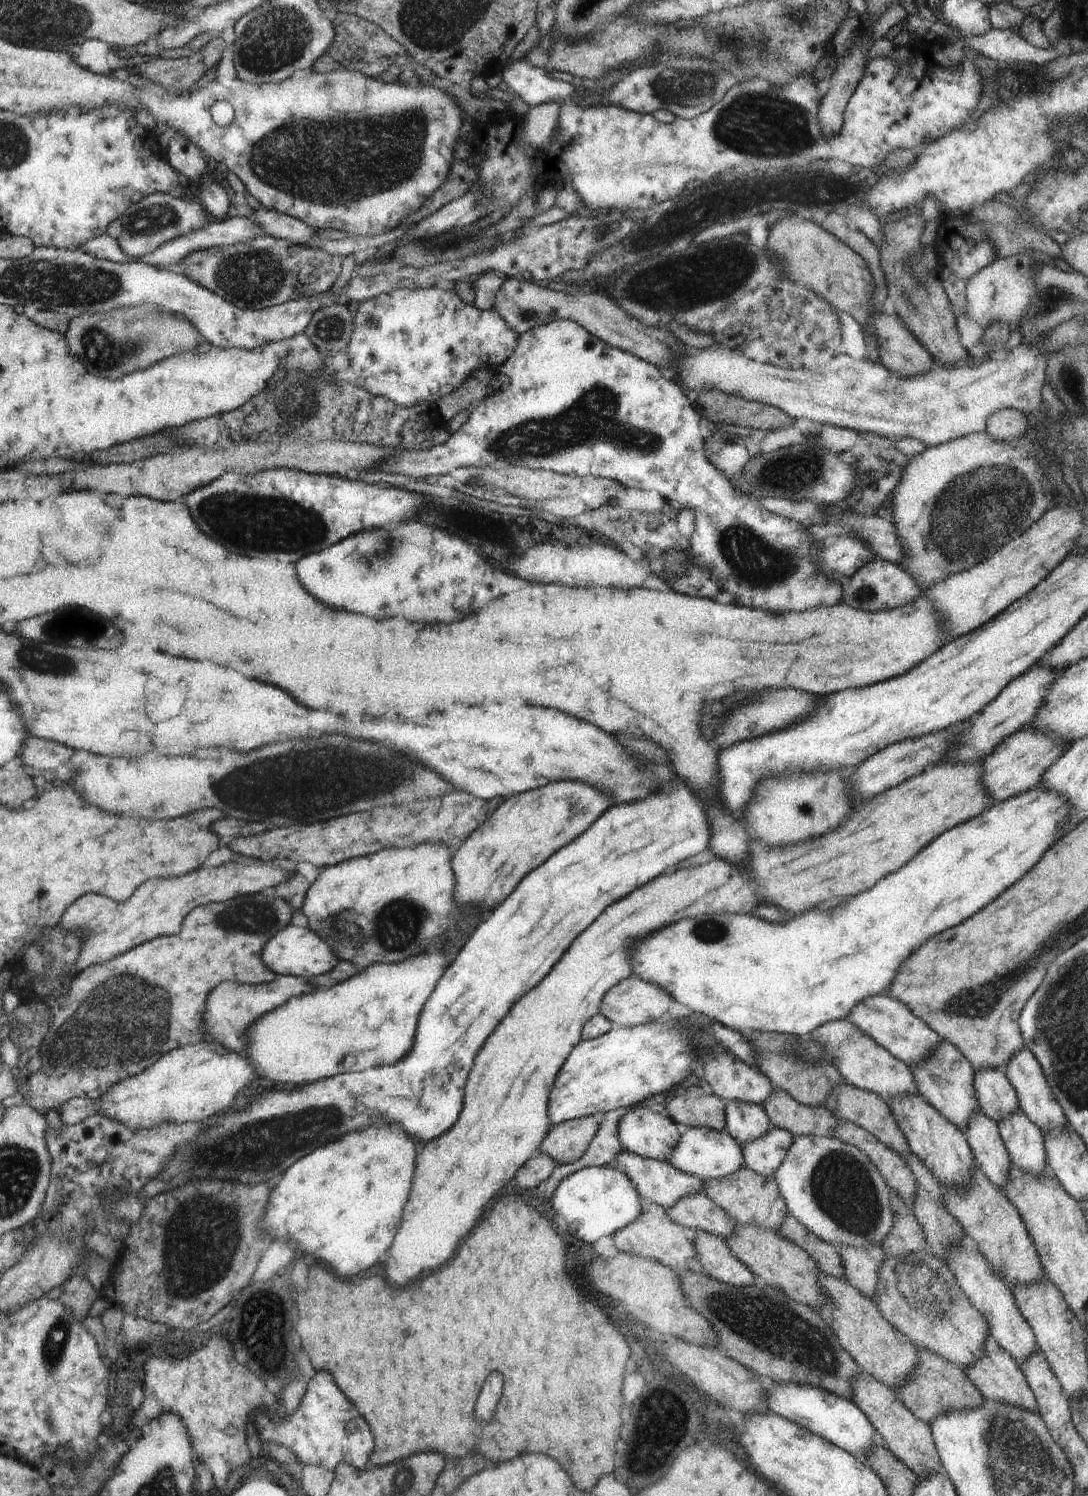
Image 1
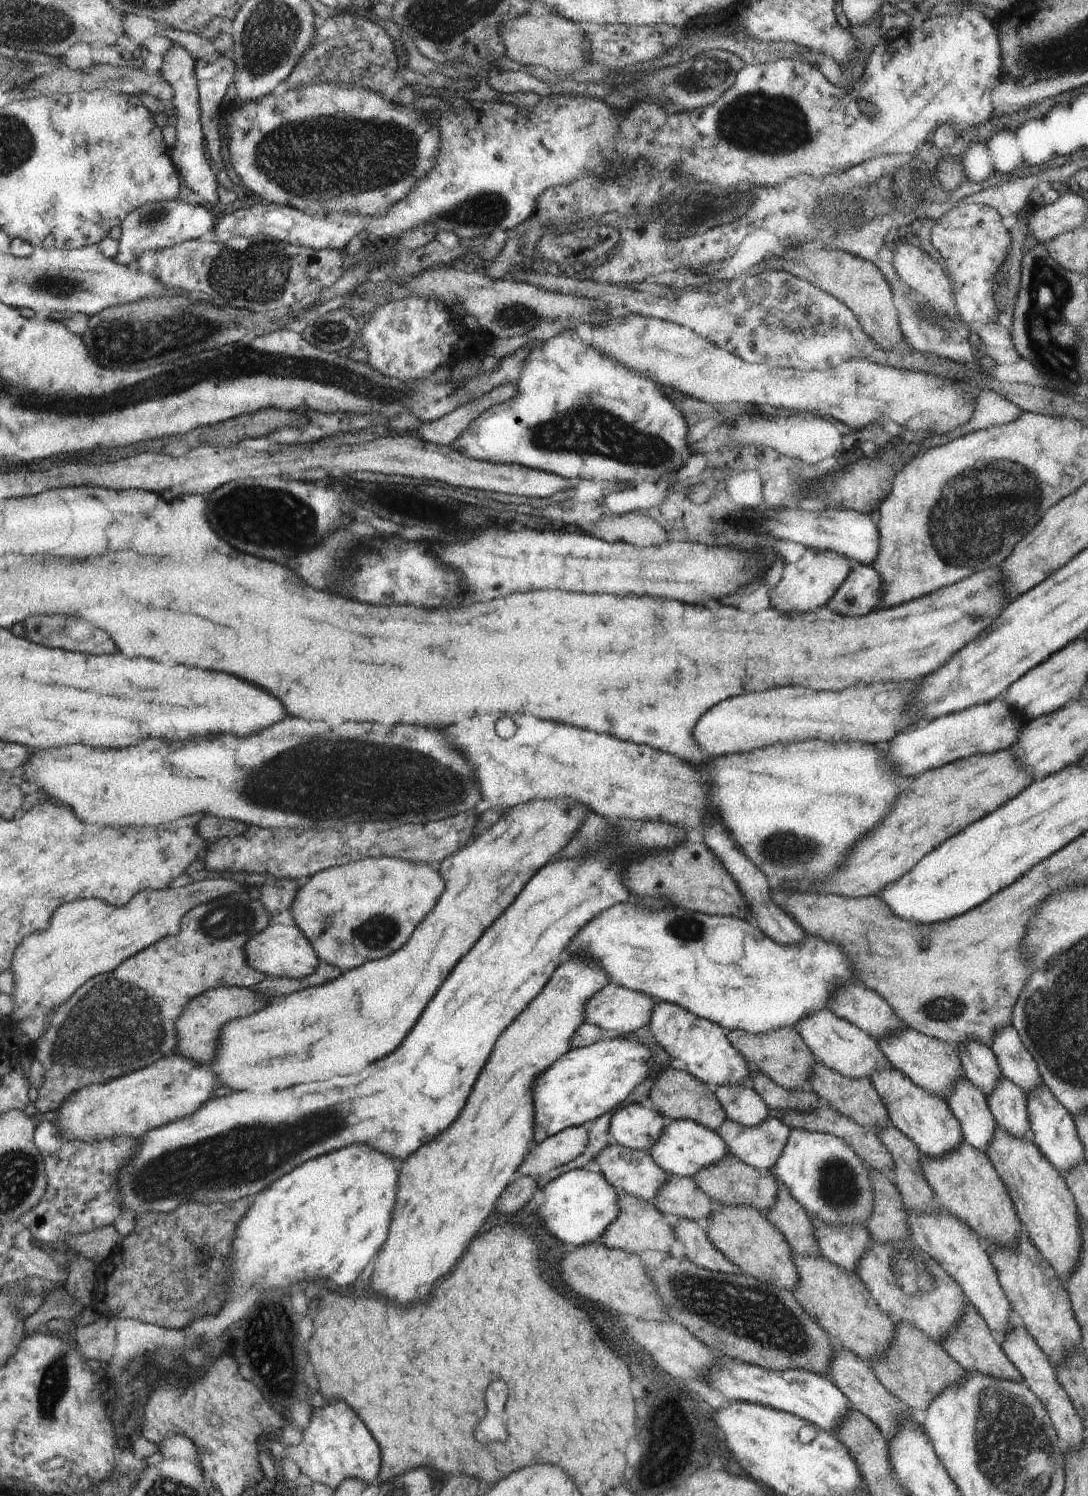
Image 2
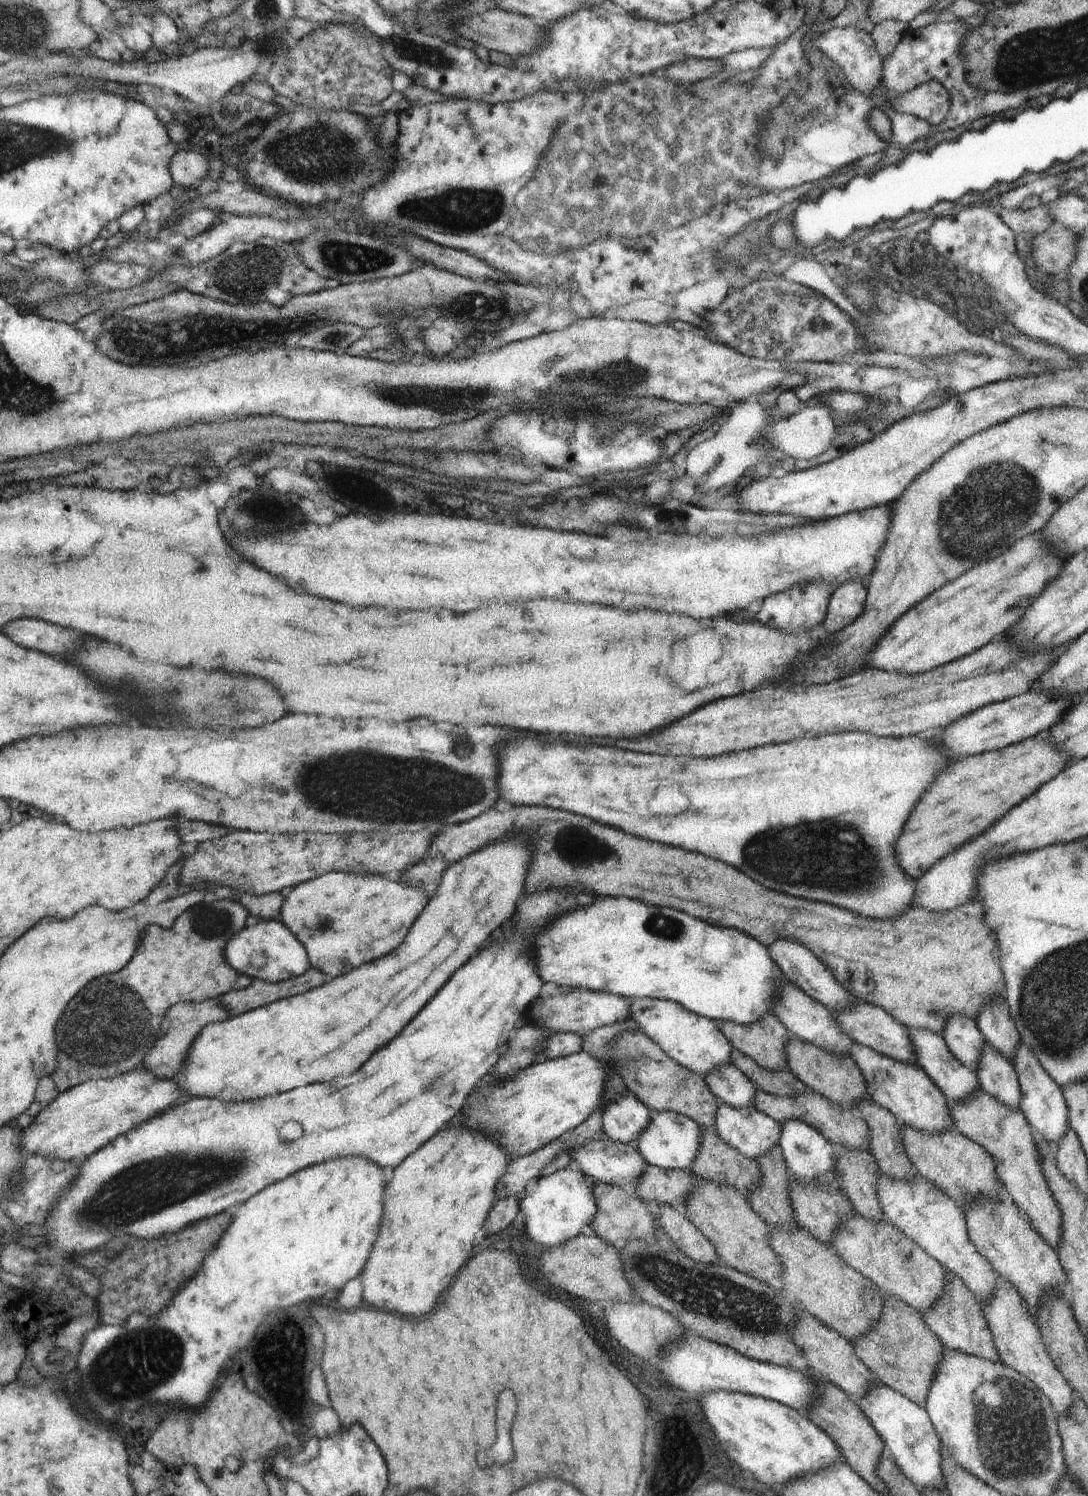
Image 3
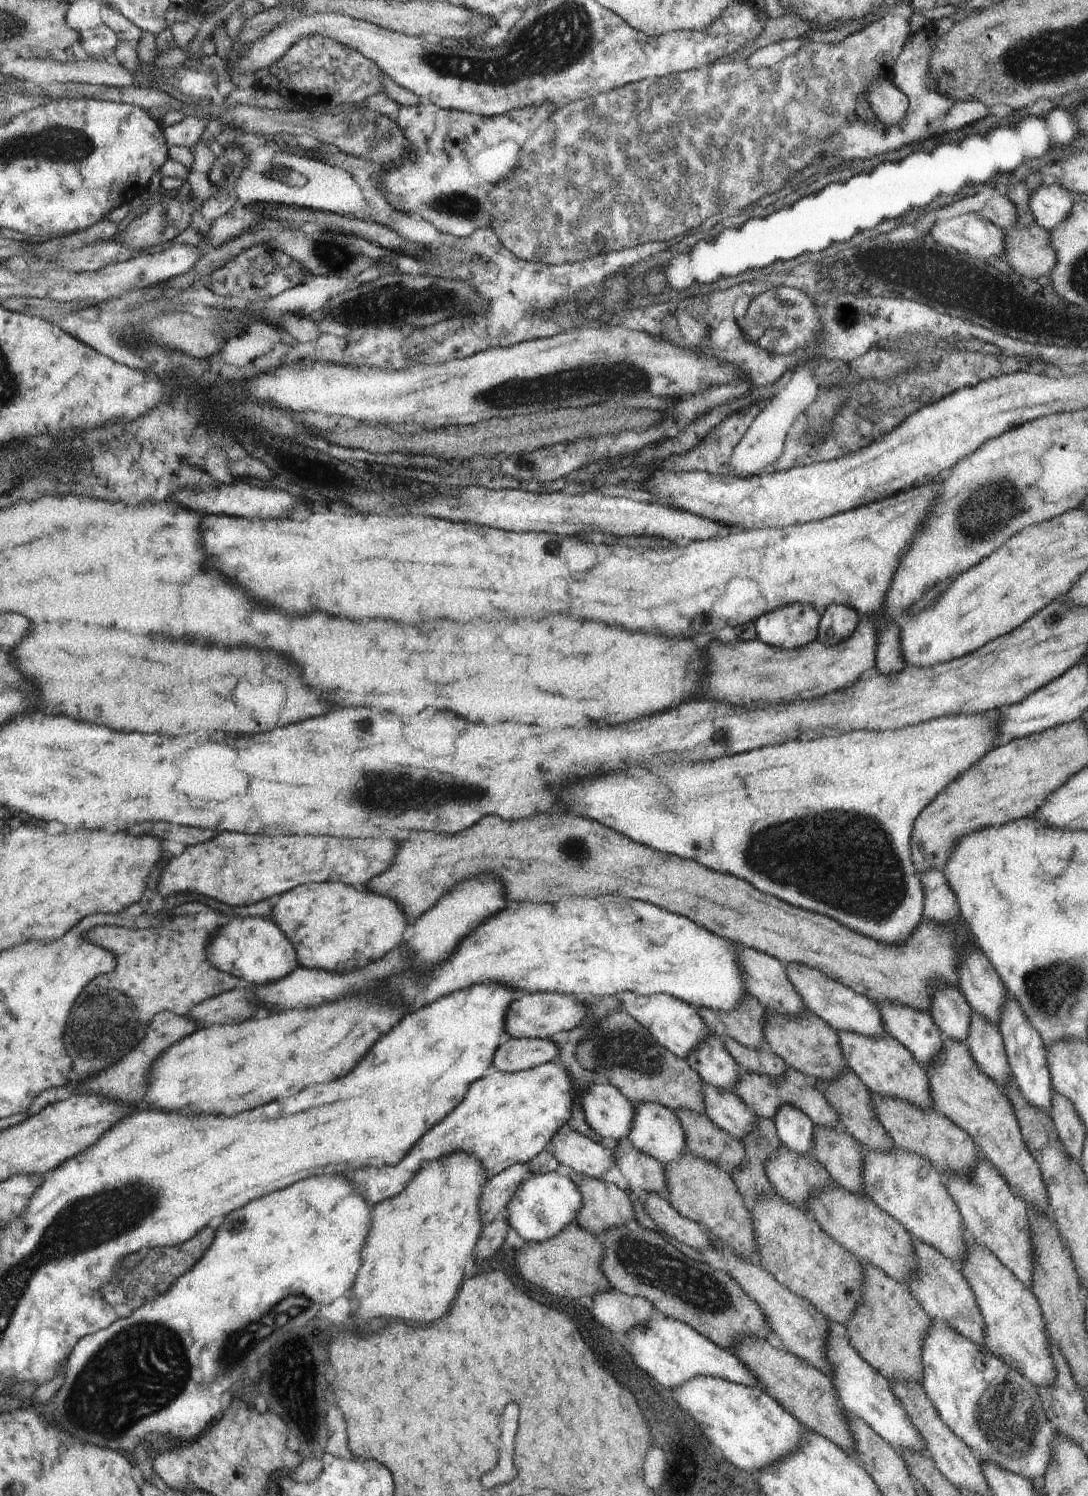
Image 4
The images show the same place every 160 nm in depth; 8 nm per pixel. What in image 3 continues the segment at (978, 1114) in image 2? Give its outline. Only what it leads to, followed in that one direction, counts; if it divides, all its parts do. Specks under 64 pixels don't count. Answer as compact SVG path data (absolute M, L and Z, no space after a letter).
M906 1027L915 1051L917 1065L933 1080L934 1084L944 1093L948 1100L957 1101L980 1089L979 1080L974 1071L966 1068L950 1052L943 1036L928 1029Z

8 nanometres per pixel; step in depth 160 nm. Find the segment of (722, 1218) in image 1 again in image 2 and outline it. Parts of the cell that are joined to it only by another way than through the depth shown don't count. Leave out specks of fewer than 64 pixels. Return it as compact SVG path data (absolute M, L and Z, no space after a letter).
M668 1175L668 1182L664 1188L660 1188L658 1196L654 1198L653 1206L662 1214L677 1216L678 1219L698 1221L708 1218L715 1211L715 1204L711 1199L695 1184L693 1178L684 1178L676 1175Z

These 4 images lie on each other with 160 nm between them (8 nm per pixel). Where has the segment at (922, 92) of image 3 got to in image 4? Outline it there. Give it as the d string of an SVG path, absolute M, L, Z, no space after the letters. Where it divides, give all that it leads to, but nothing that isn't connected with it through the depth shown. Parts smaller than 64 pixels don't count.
M876 78L869 83L865 93L866 99L876 119L880 119L887 127L900 127L909 108L909 98L891 80Z

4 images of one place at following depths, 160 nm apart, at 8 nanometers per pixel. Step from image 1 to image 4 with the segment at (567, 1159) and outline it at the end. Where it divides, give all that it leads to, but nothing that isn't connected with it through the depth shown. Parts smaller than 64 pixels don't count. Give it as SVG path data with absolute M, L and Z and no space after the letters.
M516 1163L485 1182L478 1205L480 1218L485 1226L504 1216L508 1201L516 1188L531 1176L529 1163Z

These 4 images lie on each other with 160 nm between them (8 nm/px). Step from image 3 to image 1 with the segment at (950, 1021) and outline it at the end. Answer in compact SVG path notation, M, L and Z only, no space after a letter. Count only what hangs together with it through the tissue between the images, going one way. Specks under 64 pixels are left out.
M984 1067L976 1069L973 1073L979 1108L997 1124L1007 1114L1020 1109L1016 1091L1004 1070Z

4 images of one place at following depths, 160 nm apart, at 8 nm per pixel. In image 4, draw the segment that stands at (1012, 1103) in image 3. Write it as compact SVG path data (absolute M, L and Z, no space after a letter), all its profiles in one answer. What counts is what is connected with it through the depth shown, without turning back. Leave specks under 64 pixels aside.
M976 1011L971 1012L970 1020L965 1045L980 1070L998 1086L1005 1088L1012 1076L1000 1030Z

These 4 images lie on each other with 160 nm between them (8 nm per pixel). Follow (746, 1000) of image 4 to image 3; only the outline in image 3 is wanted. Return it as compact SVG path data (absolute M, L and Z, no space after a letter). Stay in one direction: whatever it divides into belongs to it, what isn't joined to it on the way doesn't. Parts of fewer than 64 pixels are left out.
M773 1013L747 1025L730 1021L714 1021L731 1046L749 1056L769 1071L788 1069L783 1048L791 1037L780 1019Z

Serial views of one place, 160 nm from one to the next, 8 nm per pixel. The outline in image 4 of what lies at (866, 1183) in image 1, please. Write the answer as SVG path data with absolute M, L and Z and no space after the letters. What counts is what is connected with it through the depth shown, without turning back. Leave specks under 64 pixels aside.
M782 1105L773 1118L781 1144L799 1155L810 1154L814 1144L813 1123L795 1106Z

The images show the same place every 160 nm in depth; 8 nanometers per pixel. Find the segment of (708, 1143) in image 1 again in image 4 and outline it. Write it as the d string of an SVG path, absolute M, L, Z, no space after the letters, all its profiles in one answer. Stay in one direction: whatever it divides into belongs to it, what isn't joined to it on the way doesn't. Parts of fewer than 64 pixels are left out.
M639 1102L632 1104L635 1113L626 1140L636 1150L654 1157L662 1164L674 1161L688 1151L683 1128L673 1110L656 1103Z

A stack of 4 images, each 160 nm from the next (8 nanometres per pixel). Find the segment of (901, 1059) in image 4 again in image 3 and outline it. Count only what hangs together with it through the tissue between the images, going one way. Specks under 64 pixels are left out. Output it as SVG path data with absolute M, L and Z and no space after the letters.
M860 1043L851 1046L849 1055L862 1073L870 1098L876 1104L888 1109L901 1124L930 1134L954 1128L946 1096L917 1064L900 1062Z

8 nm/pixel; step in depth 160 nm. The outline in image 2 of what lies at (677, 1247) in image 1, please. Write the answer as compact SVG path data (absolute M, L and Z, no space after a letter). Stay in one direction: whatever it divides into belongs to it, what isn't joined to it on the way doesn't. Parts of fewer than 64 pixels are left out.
M620 1191L618 1204L620 1204L620 1214L608 1226L608 1230L604 1230L604 1234L600 1238L603 1245L610 1249L624 1250L627 1254L640 1255L641 1252L646 1250L670 1254L670 1247L676 1241L676 1234L674 1234L672 1226L666 1222L666 1219L664 1220L663 1214L652 1203Z

